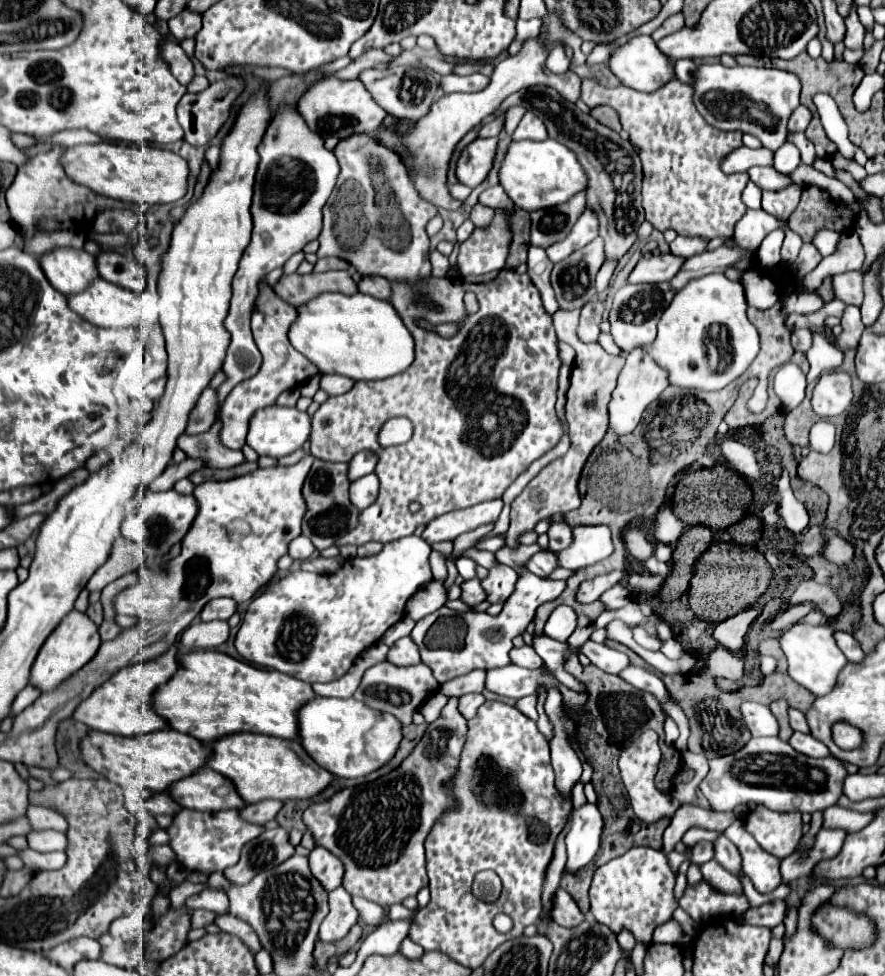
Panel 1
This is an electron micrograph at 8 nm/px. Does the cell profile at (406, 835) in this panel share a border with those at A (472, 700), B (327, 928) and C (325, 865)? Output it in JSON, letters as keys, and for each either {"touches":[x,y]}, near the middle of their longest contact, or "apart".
{"A":{"touches":[459,710]},"B":{"touches":[346,891]},"C":{"touches":[337,858]}}

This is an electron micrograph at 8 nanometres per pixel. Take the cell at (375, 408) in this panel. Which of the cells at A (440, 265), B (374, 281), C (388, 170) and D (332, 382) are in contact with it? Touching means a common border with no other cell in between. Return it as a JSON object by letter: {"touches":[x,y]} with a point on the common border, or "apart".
{"A":{"touches":[438,276]},"B":{"touches":[391,290]},"C":{"touches":[405,282]},"D":{"touches":[344,392]}}

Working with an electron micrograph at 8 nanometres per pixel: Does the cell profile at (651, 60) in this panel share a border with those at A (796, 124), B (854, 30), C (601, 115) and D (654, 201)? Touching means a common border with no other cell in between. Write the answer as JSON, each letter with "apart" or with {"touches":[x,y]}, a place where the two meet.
{"A":"apart","B":"apart","C":"apart","D":{"touches":[648,92]}}

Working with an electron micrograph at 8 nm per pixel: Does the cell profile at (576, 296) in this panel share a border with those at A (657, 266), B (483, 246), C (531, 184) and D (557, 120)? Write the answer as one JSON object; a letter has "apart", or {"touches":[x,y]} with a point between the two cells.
{"A":"apart","B":"apart","C":"apart","D":{"touches":[603,246]}}

